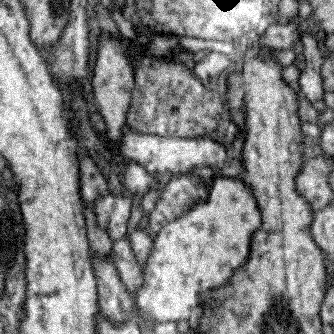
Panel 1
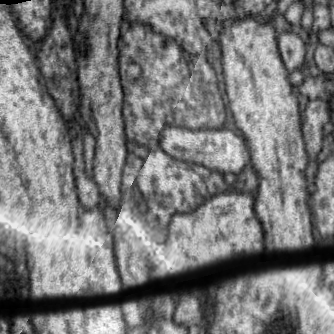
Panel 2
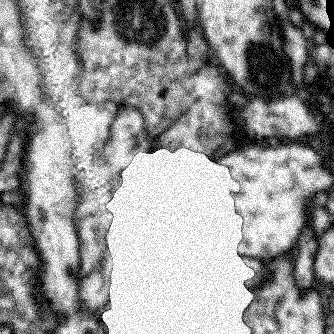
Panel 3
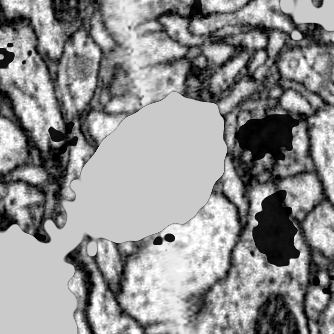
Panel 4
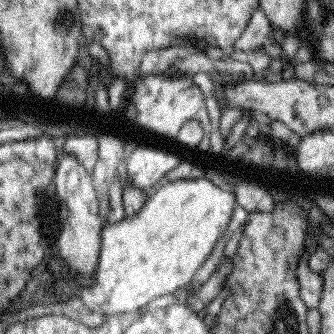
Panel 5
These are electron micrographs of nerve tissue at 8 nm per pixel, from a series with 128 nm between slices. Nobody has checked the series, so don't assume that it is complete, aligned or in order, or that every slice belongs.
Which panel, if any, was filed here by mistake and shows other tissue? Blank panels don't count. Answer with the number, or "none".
none

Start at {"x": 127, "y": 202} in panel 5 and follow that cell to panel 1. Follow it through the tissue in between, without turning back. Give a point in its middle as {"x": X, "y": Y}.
{"x": 141, "y": 243}

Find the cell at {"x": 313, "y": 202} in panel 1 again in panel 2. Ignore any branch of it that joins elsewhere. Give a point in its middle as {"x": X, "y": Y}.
{"x": 333, "y": 181}

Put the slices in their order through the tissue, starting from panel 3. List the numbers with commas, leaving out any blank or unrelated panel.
3, 2, 1, 4, 5

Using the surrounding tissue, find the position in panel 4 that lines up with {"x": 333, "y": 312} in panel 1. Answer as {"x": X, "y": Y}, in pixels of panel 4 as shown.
{"x": 326, "y": 316}

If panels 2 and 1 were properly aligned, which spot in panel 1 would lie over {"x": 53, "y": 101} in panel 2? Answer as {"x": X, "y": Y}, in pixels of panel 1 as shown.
{"x": 59, "y": 85}

